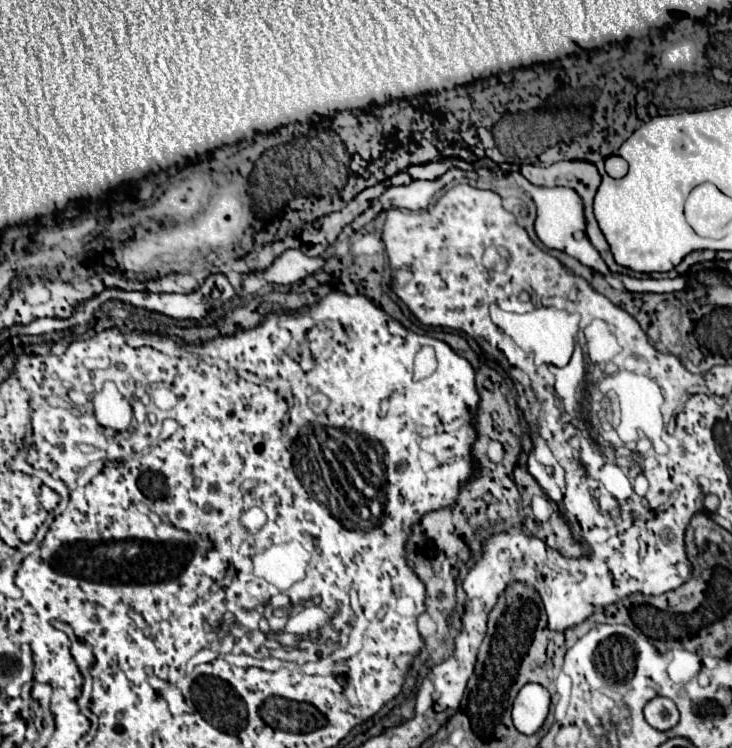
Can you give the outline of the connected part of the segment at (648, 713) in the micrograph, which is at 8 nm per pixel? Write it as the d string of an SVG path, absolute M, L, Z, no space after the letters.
M657 696L645 706L645 720L659 732L667 732L677 726L679 722L679 710L673 704L673 700Z

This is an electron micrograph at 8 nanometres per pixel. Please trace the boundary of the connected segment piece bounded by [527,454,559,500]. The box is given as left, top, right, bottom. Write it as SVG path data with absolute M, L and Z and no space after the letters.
M529 454L529 460L527 460L527 470L533 474L533 478L543 486L543 490L547 492L547 496L549 498L553 498L553 500L557 500L555 496L553 496L553 490L559 490L555 484L551 484L551 472L547 474L545 472L545 468L549 468L549 466L543 466L541 462L537 462L535 460L535 456L533 454Z

